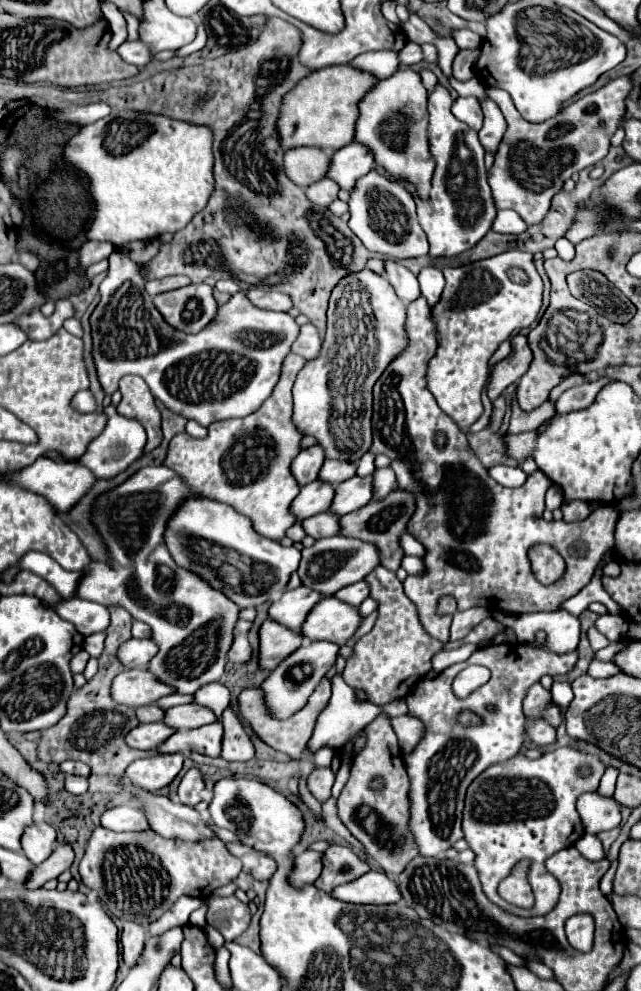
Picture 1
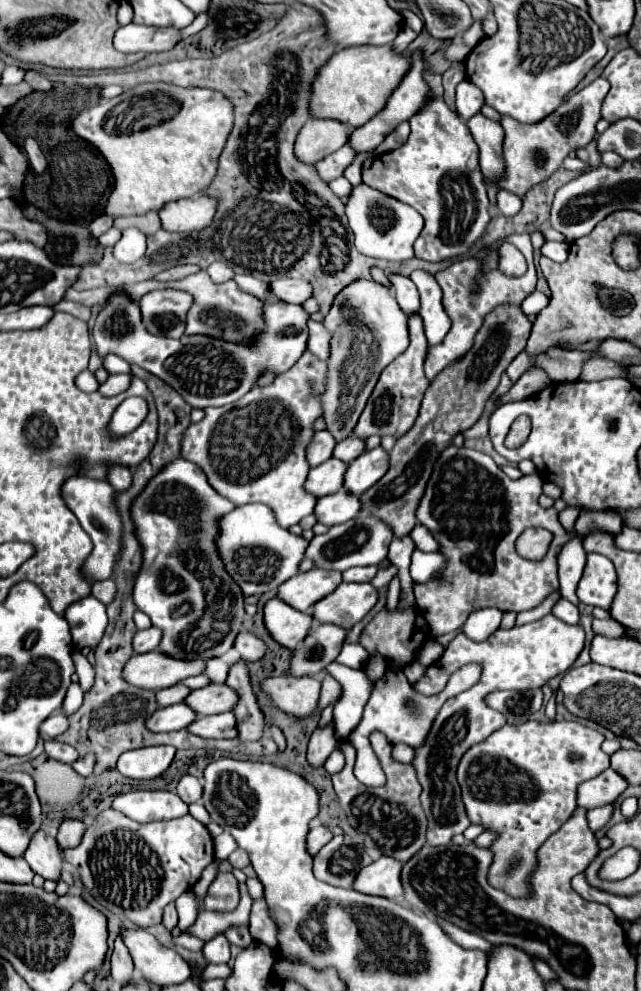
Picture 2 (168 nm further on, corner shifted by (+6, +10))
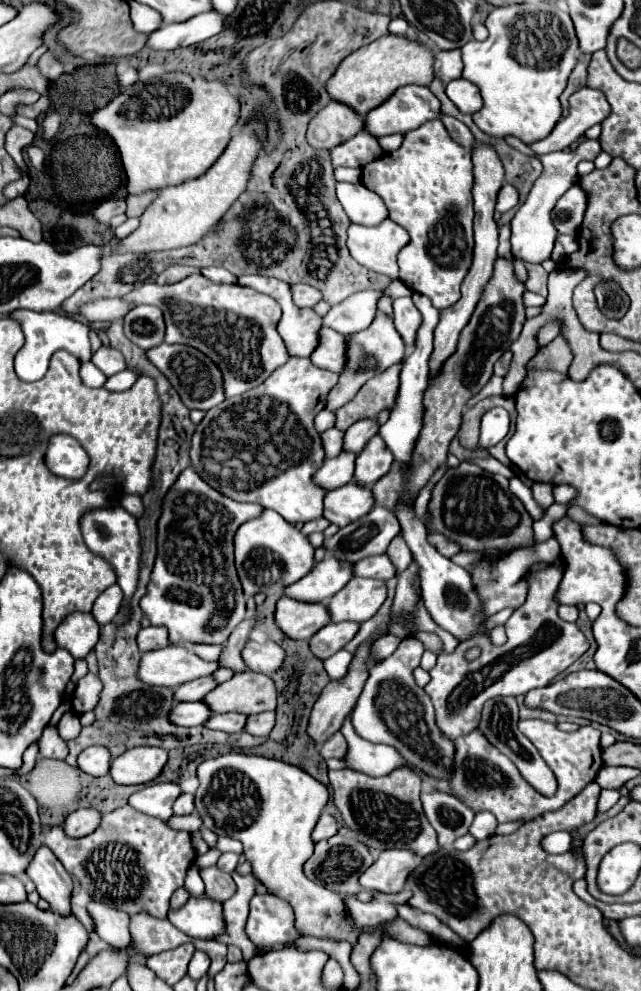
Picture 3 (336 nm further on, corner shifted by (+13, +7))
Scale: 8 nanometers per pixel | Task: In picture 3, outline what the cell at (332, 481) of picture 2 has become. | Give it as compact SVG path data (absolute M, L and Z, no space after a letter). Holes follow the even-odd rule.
M342 451L338 457L326 459L324 465L316 471L316 483L324 489L338 489L342 485L346 485L348 481L352 481L354 477L354 461L356 461L356 453L350 451Z

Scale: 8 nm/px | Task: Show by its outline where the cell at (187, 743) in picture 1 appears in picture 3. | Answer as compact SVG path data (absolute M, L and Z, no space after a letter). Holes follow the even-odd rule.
M220 713L220 715L212 715L210 721L206 723L206 727L210 729L220 729L226 733L238 733L244 729L246 723L246 715L242 713Z

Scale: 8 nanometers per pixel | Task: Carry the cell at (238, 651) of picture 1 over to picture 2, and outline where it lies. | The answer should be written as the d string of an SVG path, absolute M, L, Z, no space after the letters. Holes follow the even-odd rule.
M239 632L239 636L235 638L233 648L239 652L241 660L245 660L245 662L255 662L255 660L259 660L265 654L263 640L259 640L251 632Z

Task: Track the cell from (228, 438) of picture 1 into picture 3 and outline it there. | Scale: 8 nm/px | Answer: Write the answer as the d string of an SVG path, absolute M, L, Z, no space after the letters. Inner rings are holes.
M290 357L266 383L236 399L224 399L206 413L192 437L190 457L194 471L222 495L232 497L234 501L260 503L262 507L280 513L292 525L320 519L326 489L318 487L312 477L324 463L324 447L320 443L320 433L314 429L314 417L326 407L326 395L336 383L336 373L316 367L310 359Z

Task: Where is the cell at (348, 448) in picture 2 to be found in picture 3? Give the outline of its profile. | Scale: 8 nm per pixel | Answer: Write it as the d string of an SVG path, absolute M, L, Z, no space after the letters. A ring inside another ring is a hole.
M360 419L360 423L354 423L348 427L344 435L344 451L354 451L360 453L364 445L370 441L372 435L378 433L378 421L376 419Z

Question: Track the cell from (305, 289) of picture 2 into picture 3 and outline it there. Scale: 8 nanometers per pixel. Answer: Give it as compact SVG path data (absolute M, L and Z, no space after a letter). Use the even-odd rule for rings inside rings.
M306 283L292 285L292 297L294 297L294 303L298 307L314 307L322 299L320 289L316 289L312 285L306 285Z

